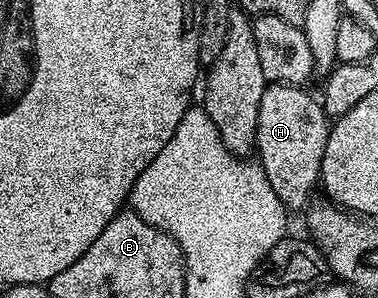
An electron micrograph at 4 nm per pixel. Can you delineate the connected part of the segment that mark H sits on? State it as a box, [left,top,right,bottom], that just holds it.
[255,82,332,212]

